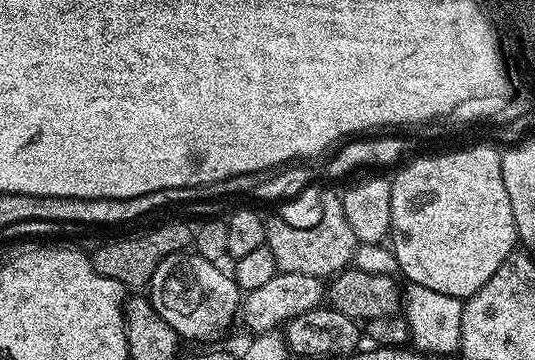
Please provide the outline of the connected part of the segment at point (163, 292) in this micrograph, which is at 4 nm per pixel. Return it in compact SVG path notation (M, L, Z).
M187 249L177 251L175 255L170 255L156 269L156 273L151 277L148 284L148 298L150 304L172 325L172 329L183 340L186 339L210 339L213 335L218 335L229 325L240 311L240 292L238 284L234 282L233 274L221 271L218 263L213 263L204 258L203 255Z

